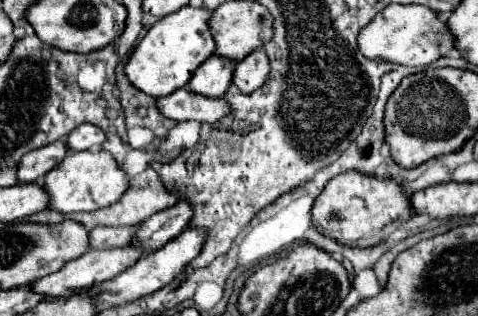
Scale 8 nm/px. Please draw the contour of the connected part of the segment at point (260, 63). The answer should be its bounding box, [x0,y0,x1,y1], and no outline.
[232,49,270,93]

